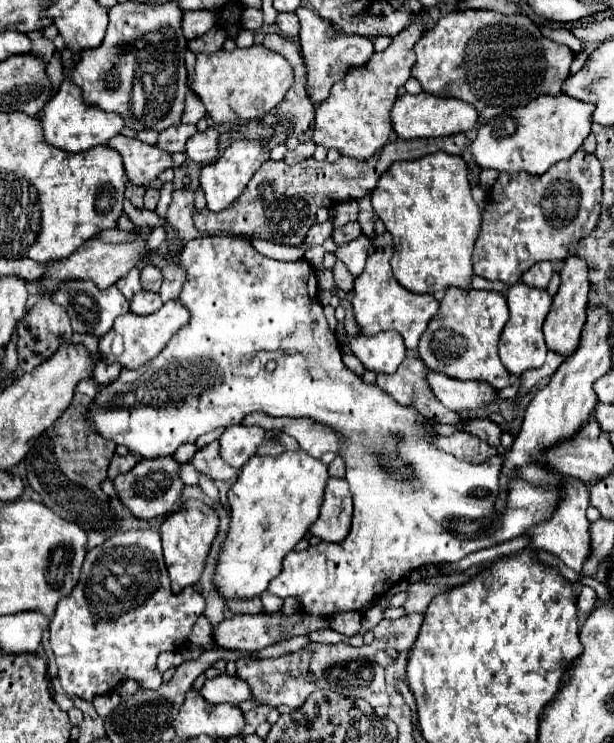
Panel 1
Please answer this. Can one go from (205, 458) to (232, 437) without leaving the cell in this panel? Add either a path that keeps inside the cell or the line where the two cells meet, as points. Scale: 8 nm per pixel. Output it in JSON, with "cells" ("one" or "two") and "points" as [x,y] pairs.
{"cells":"two","points":[[219,441],[220,457],[231,468],[240,471]]}

